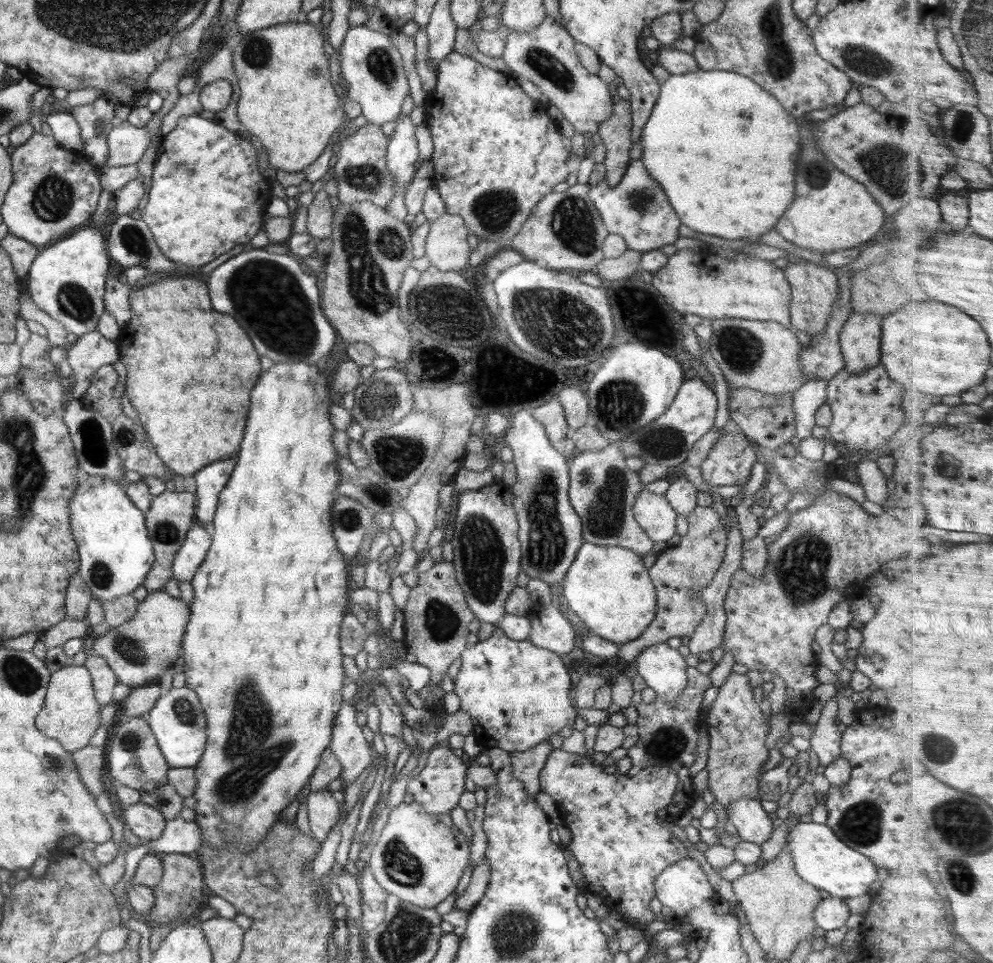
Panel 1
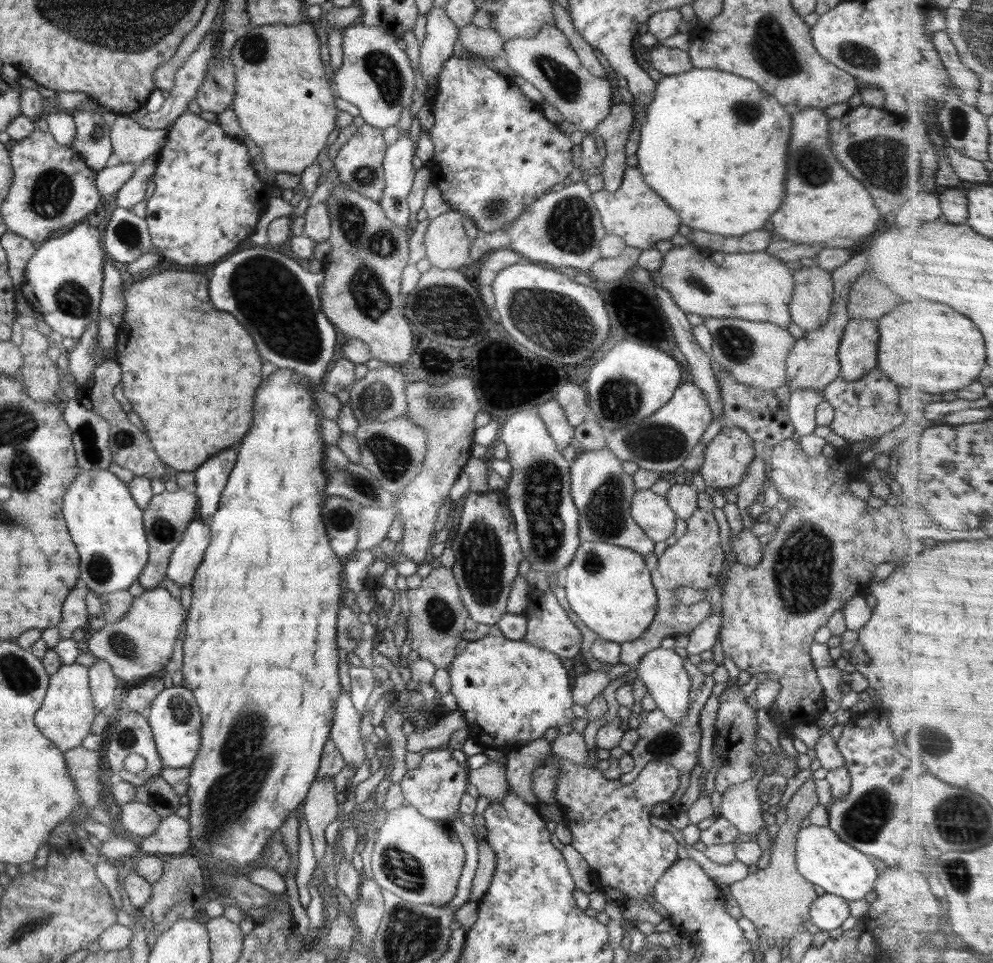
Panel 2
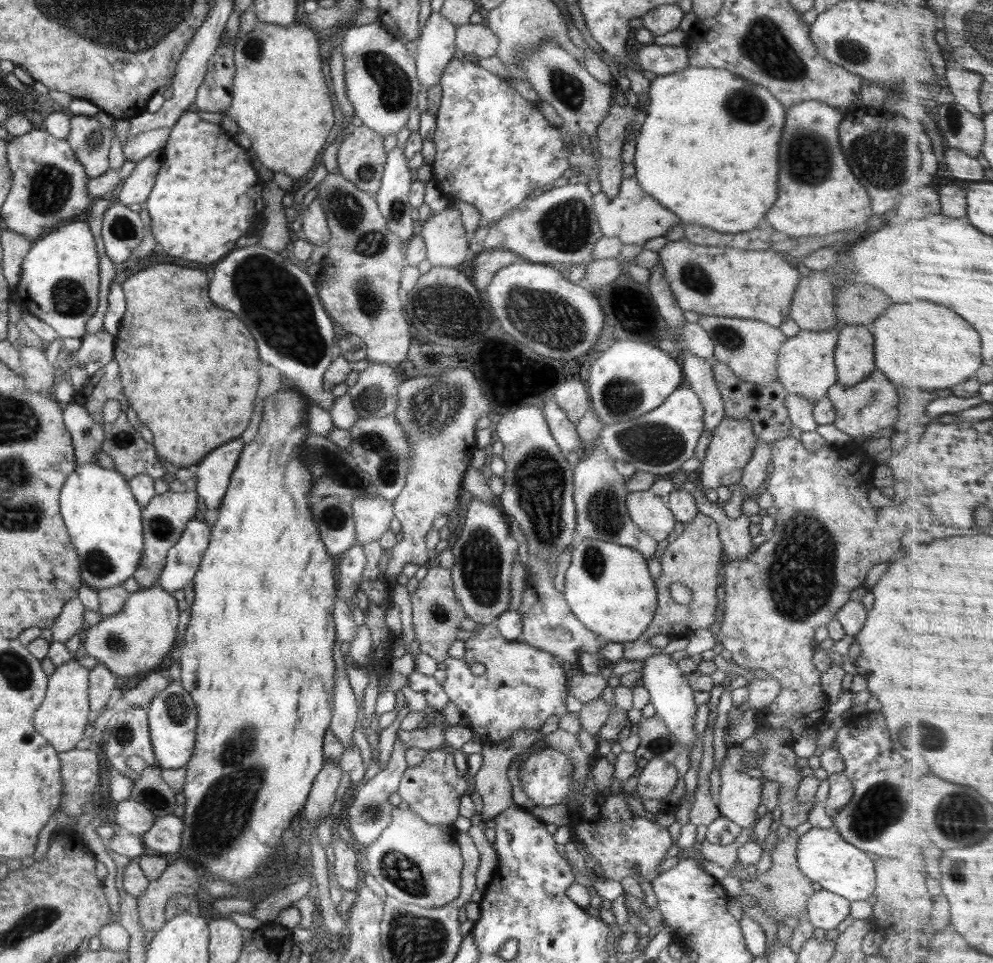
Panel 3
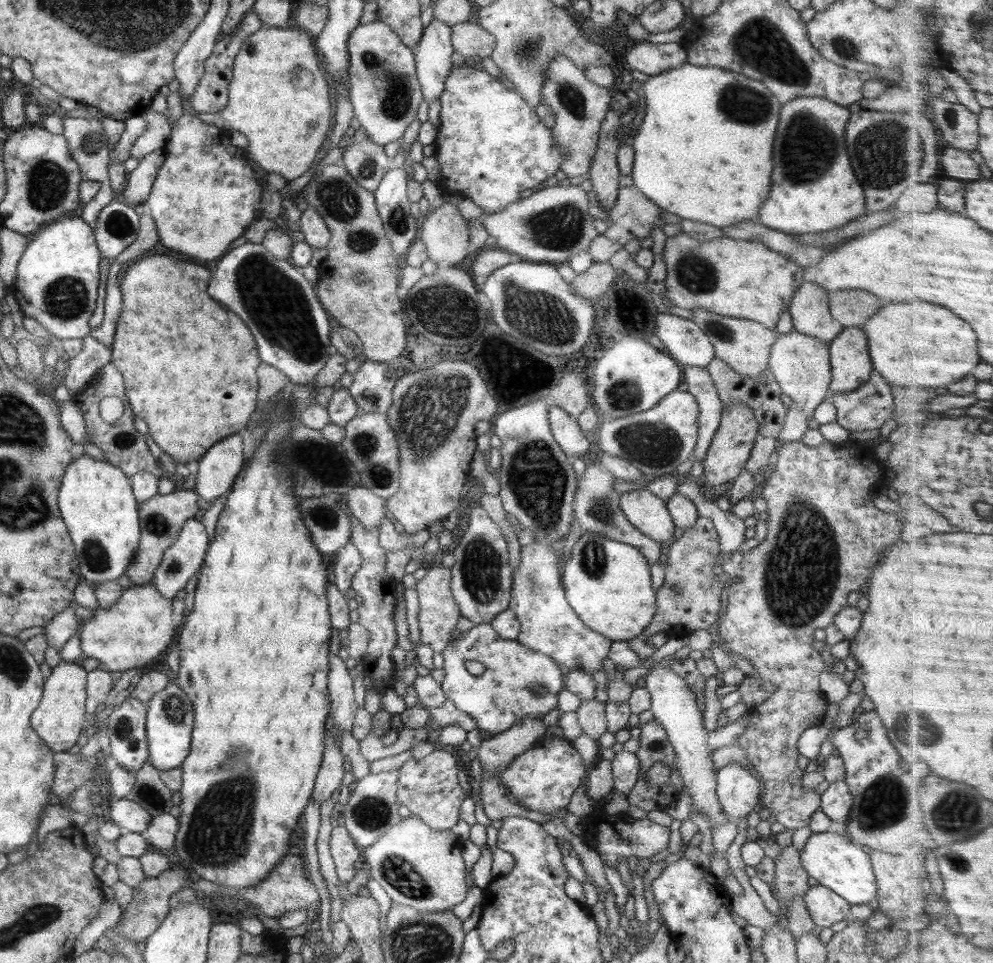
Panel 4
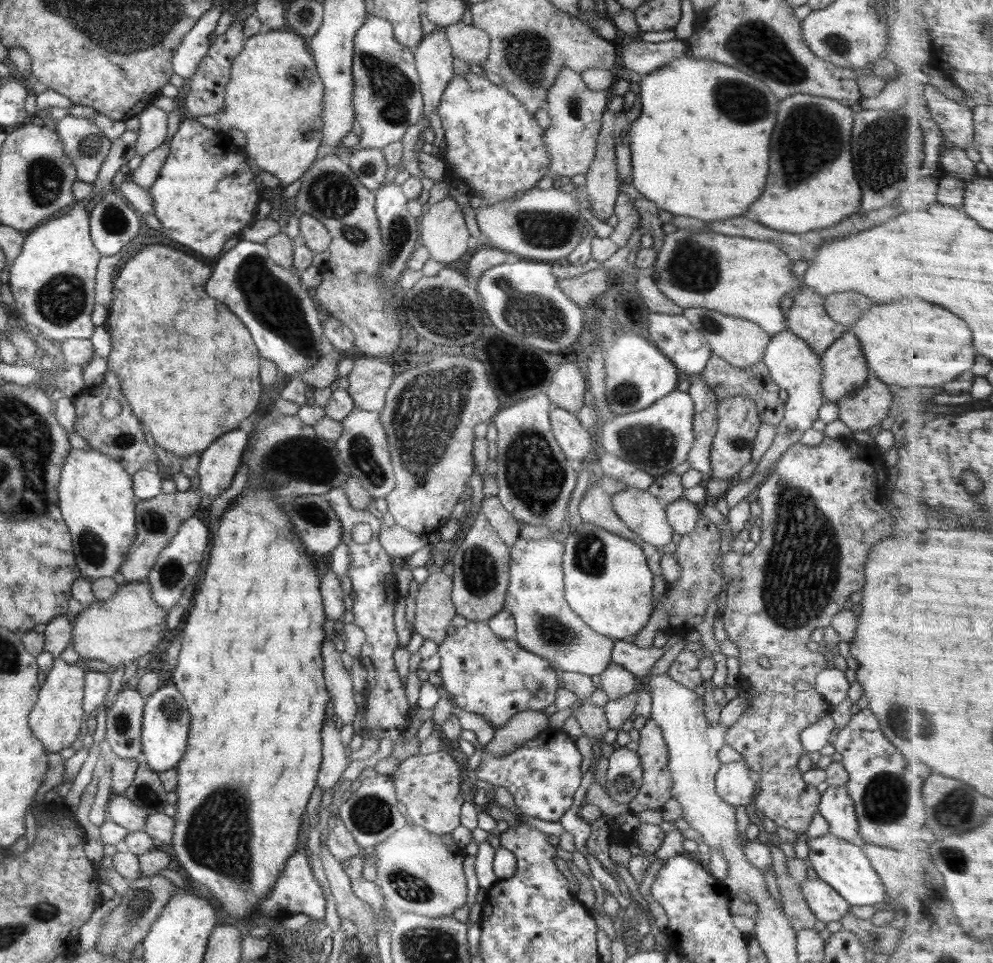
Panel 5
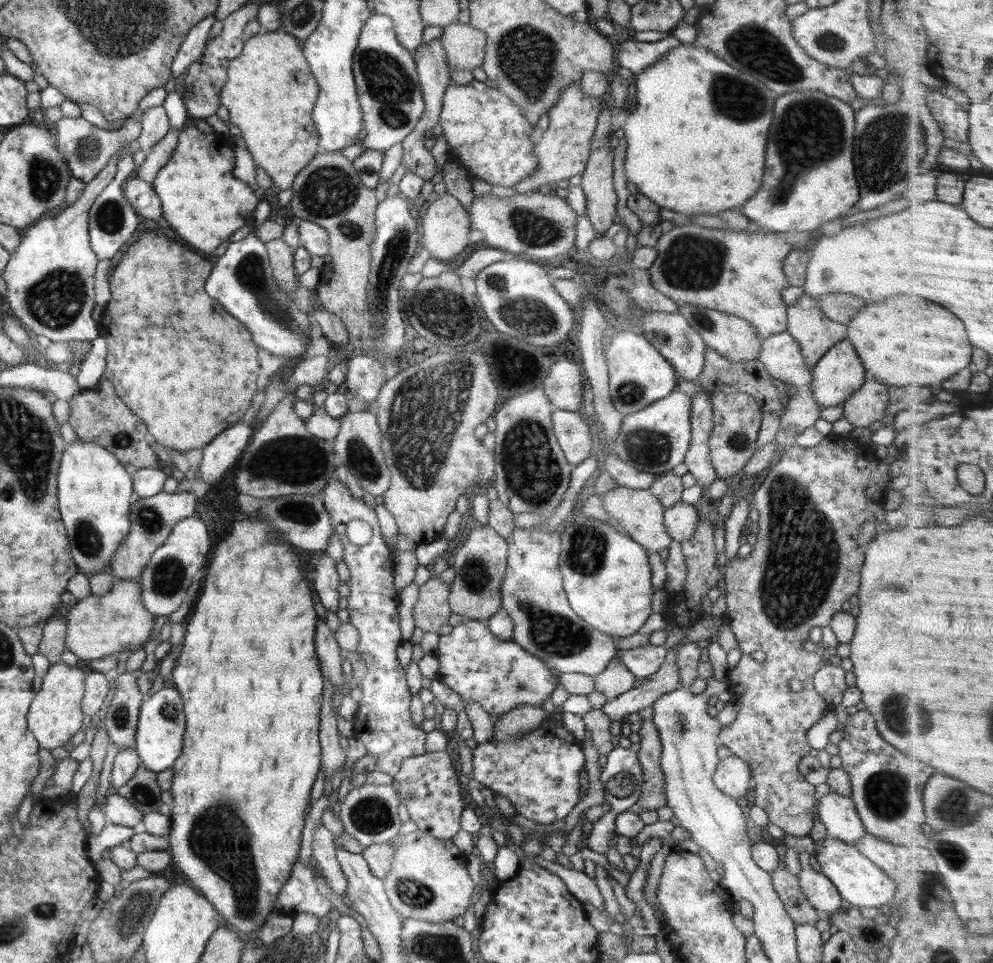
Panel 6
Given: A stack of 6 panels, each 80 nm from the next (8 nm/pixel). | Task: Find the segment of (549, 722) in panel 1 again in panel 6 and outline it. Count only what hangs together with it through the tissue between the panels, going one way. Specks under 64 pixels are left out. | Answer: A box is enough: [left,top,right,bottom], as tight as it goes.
[433,618,558,718]

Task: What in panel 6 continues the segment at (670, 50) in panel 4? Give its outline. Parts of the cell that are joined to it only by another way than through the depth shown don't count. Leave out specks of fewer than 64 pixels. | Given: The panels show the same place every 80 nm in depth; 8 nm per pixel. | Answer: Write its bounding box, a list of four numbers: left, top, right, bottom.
[615,34,680,75]

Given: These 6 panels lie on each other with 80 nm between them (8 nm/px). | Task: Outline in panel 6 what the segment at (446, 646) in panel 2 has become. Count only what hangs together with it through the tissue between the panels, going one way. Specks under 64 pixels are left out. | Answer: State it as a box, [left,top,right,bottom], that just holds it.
[414,575,451,632]

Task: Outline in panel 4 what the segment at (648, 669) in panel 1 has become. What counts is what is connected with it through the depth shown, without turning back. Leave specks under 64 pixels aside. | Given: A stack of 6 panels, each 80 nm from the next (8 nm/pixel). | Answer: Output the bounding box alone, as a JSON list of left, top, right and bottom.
[641,662,750,833]

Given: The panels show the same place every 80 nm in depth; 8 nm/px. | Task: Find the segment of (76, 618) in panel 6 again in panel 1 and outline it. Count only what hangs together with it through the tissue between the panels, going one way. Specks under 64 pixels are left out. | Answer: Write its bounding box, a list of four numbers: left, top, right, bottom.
[92,590,190,689]

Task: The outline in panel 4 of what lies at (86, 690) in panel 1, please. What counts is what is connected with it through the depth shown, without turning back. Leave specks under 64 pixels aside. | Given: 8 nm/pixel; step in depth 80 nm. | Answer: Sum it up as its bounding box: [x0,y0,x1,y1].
[30,659,88,752]

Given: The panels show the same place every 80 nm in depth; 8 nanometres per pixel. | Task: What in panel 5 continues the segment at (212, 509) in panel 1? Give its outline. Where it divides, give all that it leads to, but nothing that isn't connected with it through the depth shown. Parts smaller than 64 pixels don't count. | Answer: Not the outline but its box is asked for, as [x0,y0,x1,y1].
[196,428,252,497]

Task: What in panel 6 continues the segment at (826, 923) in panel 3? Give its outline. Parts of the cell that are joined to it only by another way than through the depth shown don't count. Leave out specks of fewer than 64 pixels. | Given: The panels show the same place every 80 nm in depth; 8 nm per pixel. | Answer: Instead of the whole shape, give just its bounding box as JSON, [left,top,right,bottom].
[798,854,843,916]

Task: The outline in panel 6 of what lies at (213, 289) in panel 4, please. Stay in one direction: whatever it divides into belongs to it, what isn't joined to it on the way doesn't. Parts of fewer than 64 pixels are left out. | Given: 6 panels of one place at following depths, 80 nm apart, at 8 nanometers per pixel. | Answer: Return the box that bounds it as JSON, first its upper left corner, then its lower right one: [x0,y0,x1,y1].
[206,233,312,363]

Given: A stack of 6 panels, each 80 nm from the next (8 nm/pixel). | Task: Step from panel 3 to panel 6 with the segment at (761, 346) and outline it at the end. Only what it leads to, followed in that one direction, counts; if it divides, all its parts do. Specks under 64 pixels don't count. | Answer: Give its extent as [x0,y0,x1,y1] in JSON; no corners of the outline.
[678,304,761,363]

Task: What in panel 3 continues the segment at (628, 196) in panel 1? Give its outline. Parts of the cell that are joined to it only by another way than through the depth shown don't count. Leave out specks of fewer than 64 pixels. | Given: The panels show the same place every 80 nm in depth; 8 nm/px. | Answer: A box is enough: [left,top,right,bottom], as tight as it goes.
[593,176,680,245]

